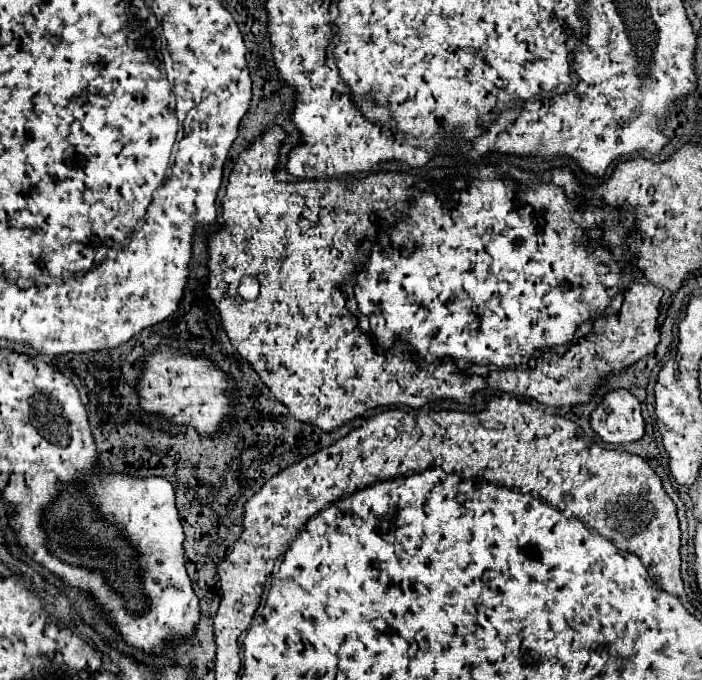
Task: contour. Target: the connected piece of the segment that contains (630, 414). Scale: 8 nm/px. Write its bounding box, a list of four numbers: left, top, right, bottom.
[590,391,644,445]

